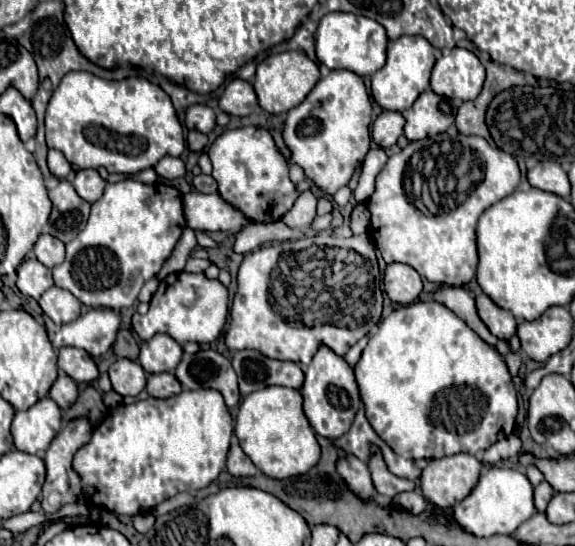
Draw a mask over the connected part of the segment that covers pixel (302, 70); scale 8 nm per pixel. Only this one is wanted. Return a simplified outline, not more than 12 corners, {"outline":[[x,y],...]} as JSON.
{"outline":[[303,51],[265,57],[253,89],[267,113],[297,107],[319,81]]}

